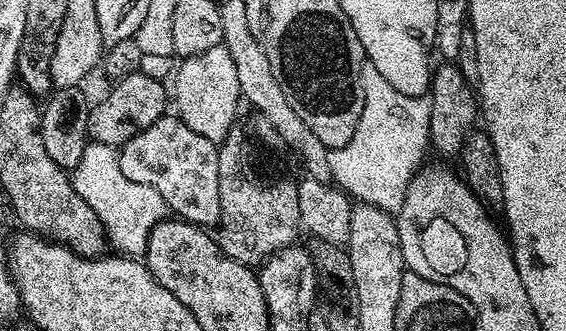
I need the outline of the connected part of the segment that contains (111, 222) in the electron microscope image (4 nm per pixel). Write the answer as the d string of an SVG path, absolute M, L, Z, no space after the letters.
M83 156L85 170L76 166L71 171L73 186L85 186L85 194L93 194L91 208L95 208L95 214L105 229L106 239L118 246L118 251L129 256L144 255L149 247L149 237L153 229L166 217L167 207L163 196L154 186L147 184L115 184L109 188L105 184L105 168L102 162L91 162L91 156Z

